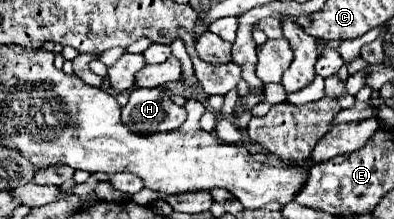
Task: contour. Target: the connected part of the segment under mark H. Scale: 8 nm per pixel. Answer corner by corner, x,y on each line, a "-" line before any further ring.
133,89
129,103
121,109
121,121
133,133
159,133
179,129
185,109
175,105
161,89

